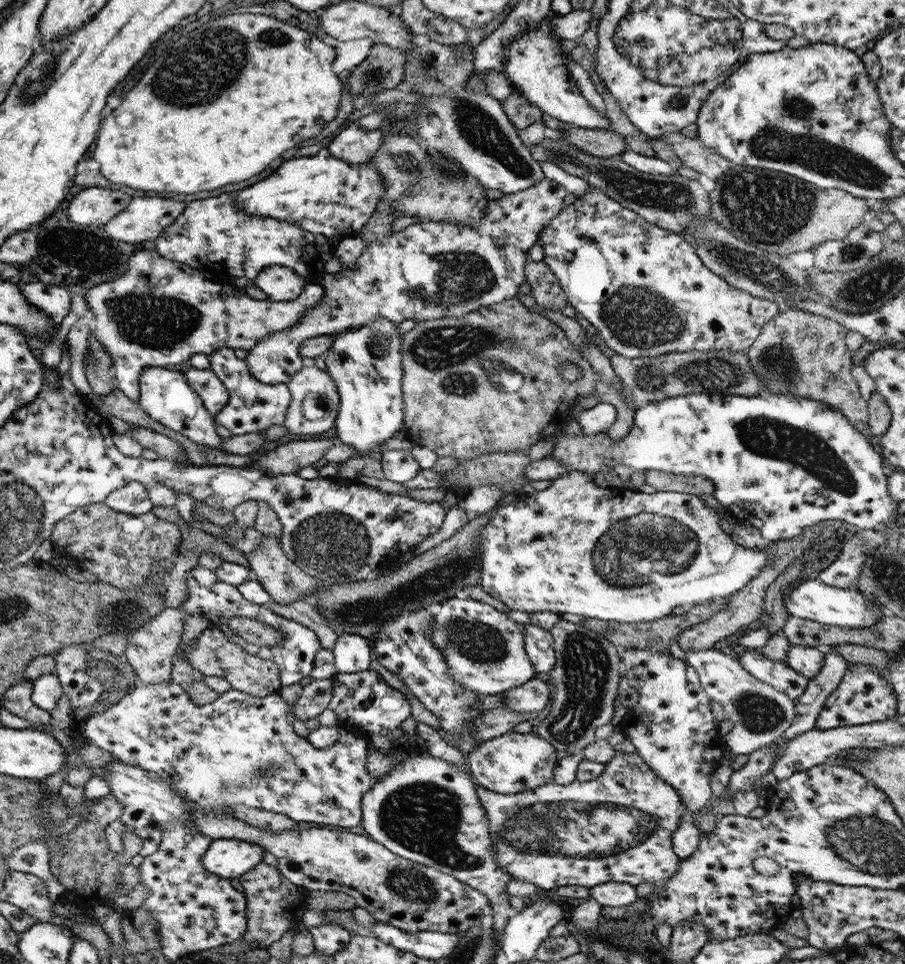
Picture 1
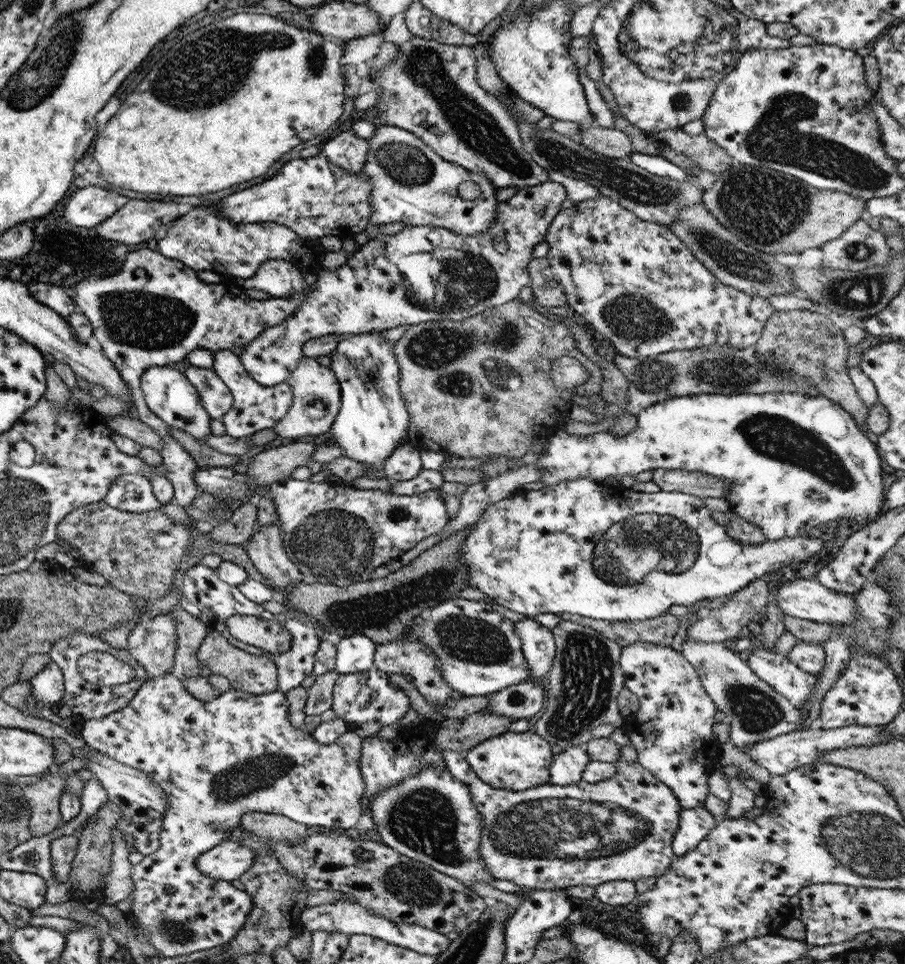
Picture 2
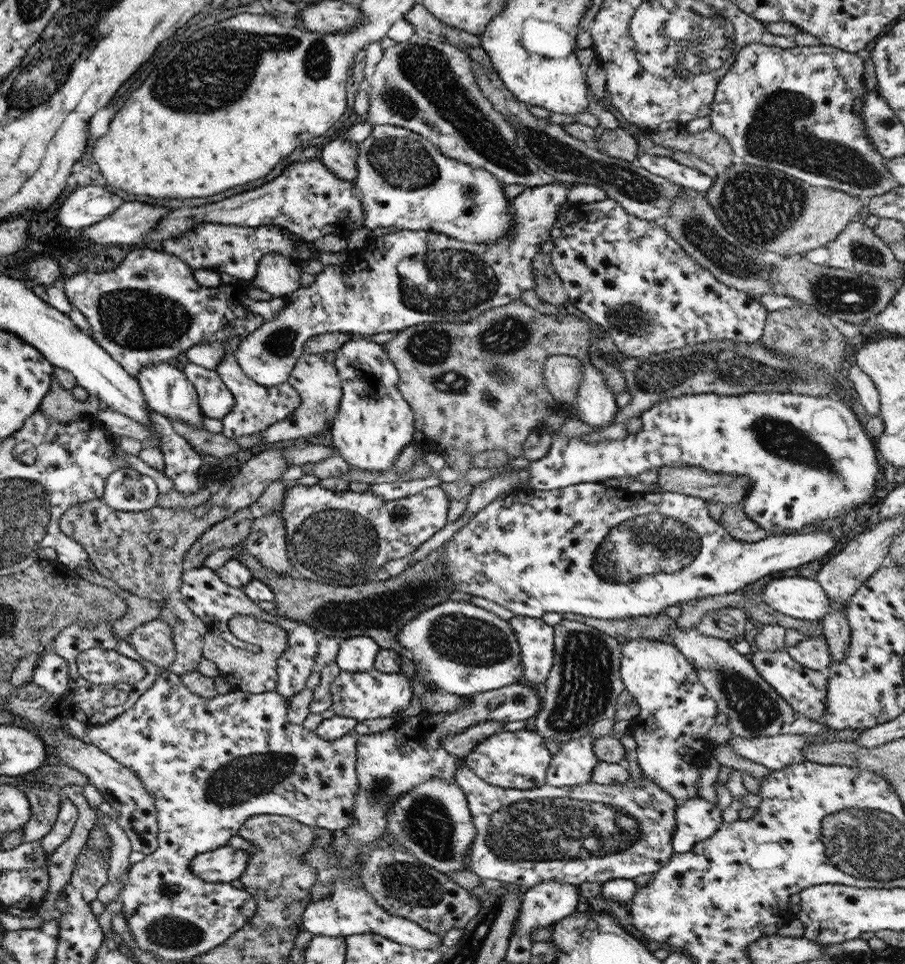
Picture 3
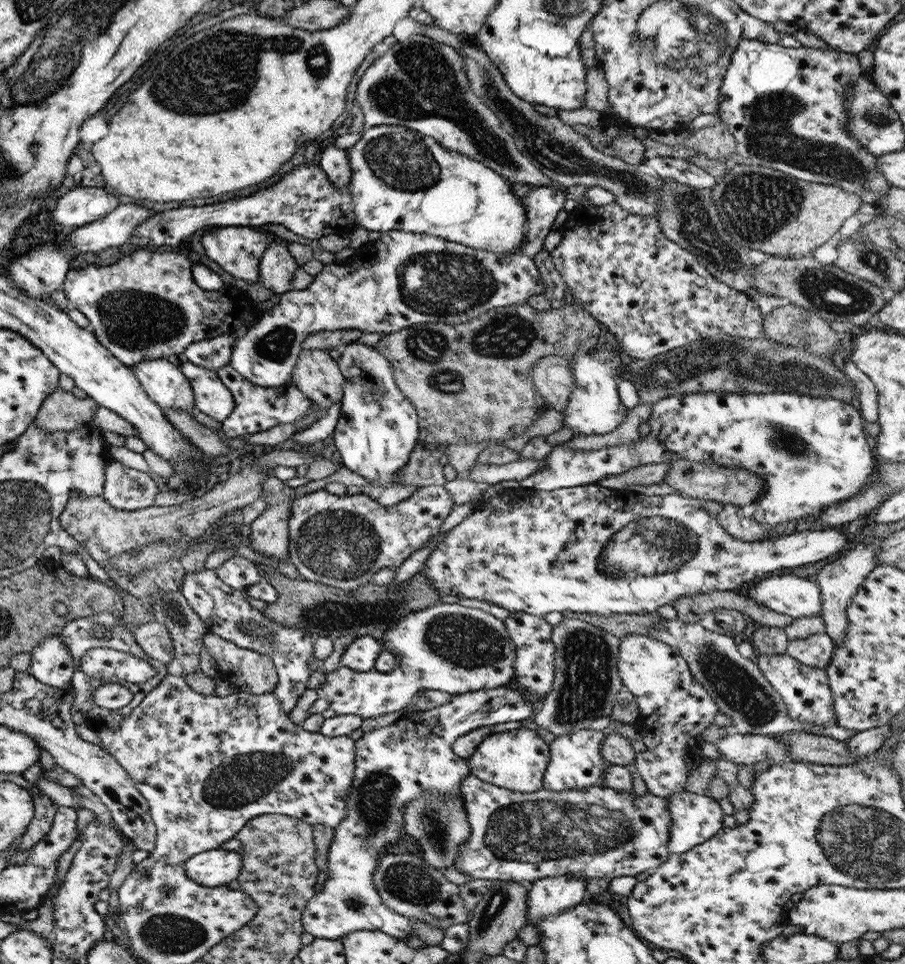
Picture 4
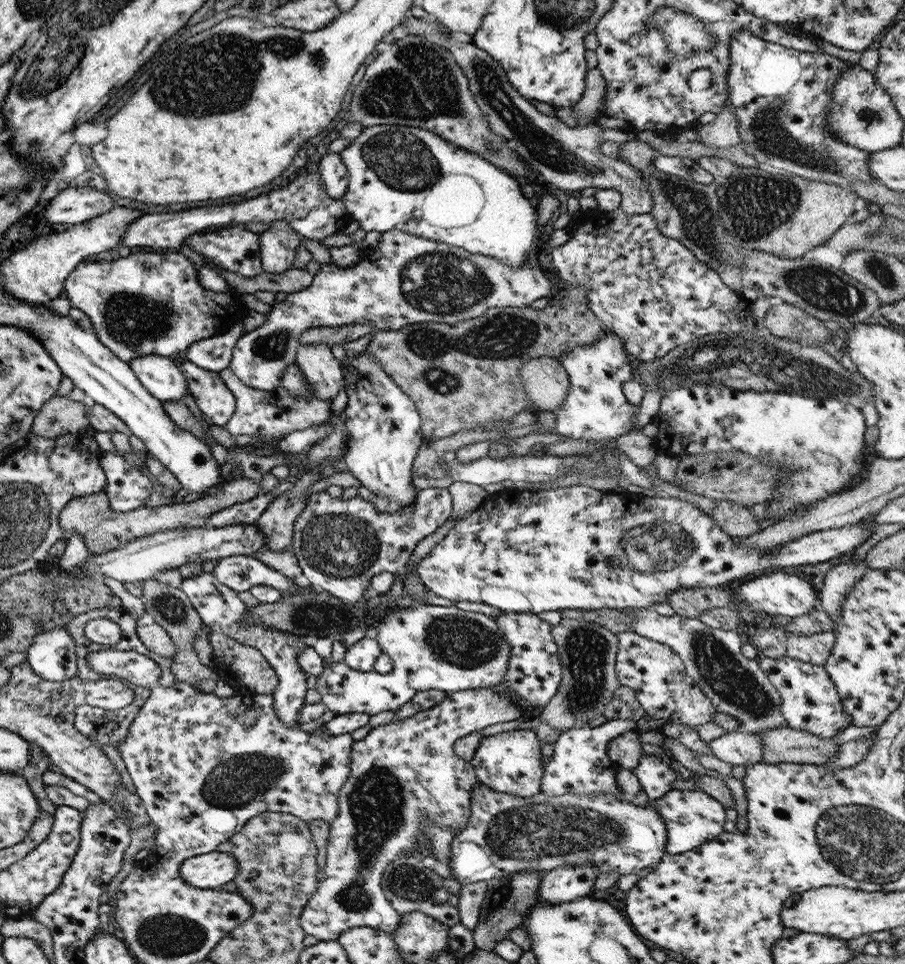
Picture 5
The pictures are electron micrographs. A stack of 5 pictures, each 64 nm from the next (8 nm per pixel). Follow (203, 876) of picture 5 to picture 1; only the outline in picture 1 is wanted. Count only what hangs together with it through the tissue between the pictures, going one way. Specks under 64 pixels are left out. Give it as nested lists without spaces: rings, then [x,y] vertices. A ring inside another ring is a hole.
[[[235,838],[211,840],[201,857],[201,867],[218,880],[238,878],[261,864],[264,851],[259,844]]]

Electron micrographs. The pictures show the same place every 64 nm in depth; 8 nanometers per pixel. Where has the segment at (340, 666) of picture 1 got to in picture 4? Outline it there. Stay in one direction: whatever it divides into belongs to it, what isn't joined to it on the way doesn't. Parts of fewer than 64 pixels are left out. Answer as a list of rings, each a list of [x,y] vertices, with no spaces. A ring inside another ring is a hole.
[[[357,637],[345,648],[340,666],[367,673],[374,669],[375,660],[382,651],[383,647],[373,637]]]

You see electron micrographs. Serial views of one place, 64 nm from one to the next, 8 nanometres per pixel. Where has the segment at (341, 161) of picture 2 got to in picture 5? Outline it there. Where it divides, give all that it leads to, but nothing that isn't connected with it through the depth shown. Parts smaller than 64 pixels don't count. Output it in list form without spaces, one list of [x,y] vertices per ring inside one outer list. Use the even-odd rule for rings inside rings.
[[[324,153],[317,166],[317,174],[325,194],[331,200],[339,200],[345,194],[348,175],[339,154]]]

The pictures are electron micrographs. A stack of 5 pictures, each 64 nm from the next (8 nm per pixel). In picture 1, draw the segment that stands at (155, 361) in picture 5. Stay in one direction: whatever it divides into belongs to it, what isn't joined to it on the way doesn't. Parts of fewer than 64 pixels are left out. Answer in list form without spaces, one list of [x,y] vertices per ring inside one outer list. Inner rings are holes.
[[[151,367],[139,375],[139,400],[140,408],[155,422],[179,432],[197,444],[221,450],[221,438],[215,433],[213,416],[203,406],[201,398],[195,393],[179,368]]]

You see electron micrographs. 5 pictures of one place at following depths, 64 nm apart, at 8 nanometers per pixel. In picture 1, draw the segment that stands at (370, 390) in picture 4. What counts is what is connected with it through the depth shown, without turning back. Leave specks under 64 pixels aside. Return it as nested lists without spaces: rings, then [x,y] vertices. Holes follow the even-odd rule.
[[[375,318],[367,326],[333,335],[331,346],[323,354],[326,371],[335,382],[338,394],[339,404],[333,421],[335,436],[341,443],[351,446],[357,457],[379,458],[377,448],[395,432],[405,429],[400,390],[401,336],[397,324],[387,318]]]

